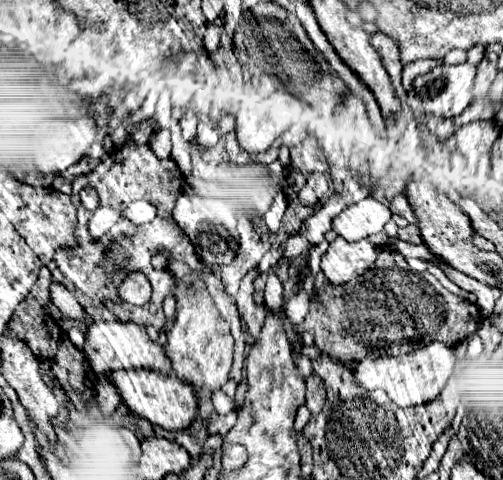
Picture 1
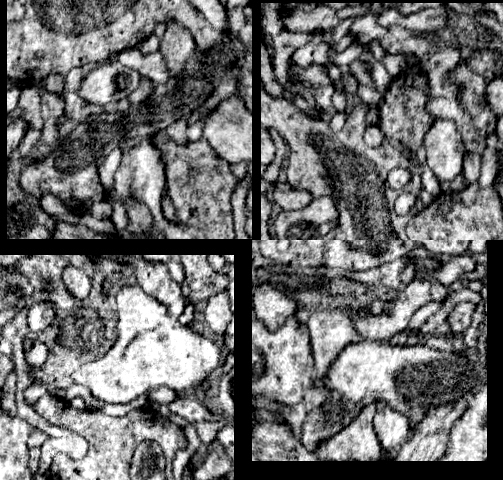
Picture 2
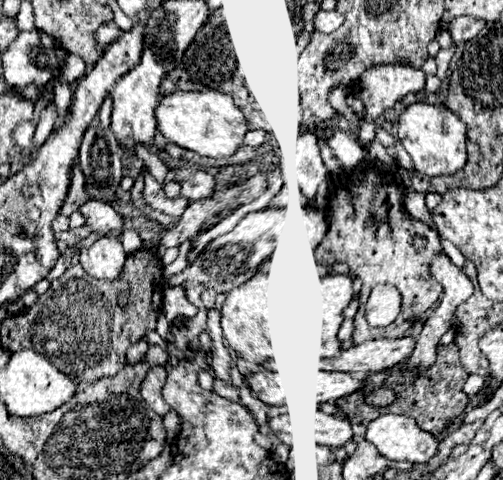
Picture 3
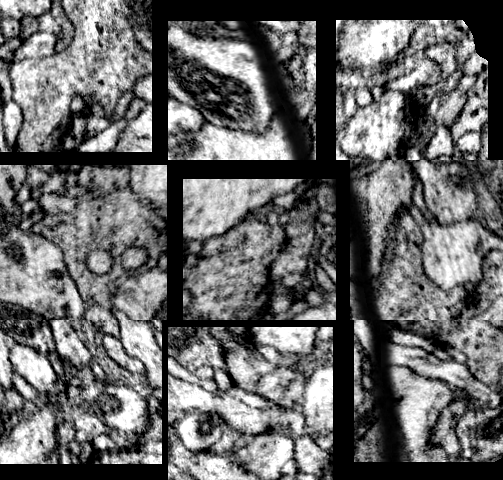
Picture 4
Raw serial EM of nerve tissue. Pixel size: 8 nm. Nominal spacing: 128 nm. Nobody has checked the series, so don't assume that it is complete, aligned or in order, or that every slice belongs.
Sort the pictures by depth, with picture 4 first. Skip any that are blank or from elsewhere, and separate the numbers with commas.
4, 2, 1, 3

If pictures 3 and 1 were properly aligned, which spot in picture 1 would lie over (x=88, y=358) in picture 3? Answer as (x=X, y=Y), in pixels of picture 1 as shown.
(x=376, y=350)

